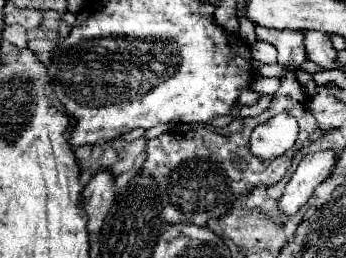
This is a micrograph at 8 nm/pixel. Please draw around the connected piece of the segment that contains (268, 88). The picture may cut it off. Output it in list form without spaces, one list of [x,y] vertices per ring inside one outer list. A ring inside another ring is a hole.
[[[258,75],[249,84],[250,89],[264,95],[273,95],[279,89],[278,77],[263,77]]]

